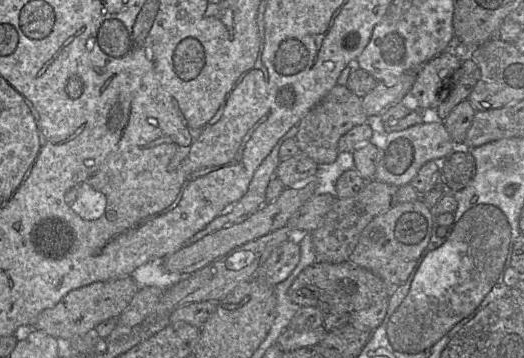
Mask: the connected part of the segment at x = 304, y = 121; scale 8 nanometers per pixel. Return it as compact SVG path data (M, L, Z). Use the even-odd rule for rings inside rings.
M335 85L330 92L315 105L298 123L298 133L294 137L299 151L312 158L318 165L333 163L339 154L339 139L353 127L369 121L362 107L362 98L347 86Z

